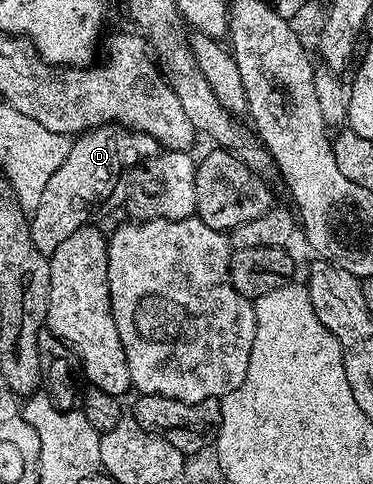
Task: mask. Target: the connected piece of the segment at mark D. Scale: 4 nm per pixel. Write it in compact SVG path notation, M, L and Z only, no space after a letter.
M119 124L96 126L87 130L73 141L66 160L46 180L46 188L42 191L42 200L38 200L38 208L31 211L32 239L38 252L52 255L66 240L66 236L78 232L78 228L89 225L92 213L108 198L108 186L112 186L120 178L120 173L137 165L141 160L161 153L162 147L149 134L138 134Z

